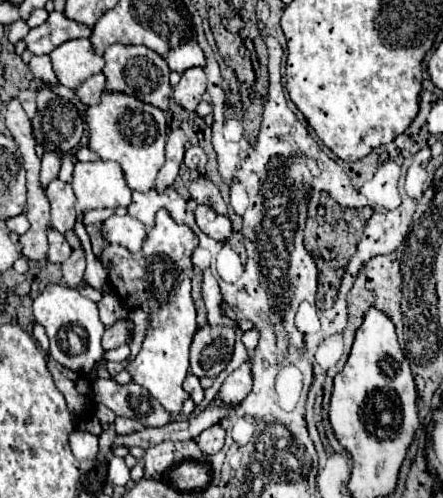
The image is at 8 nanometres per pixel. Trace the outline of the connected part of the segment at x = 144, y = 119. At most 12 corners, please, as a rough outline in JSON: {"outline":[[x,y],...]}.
{"outline":[[121,92],[87,110],[89,148],[149,192],[165,112]]}

